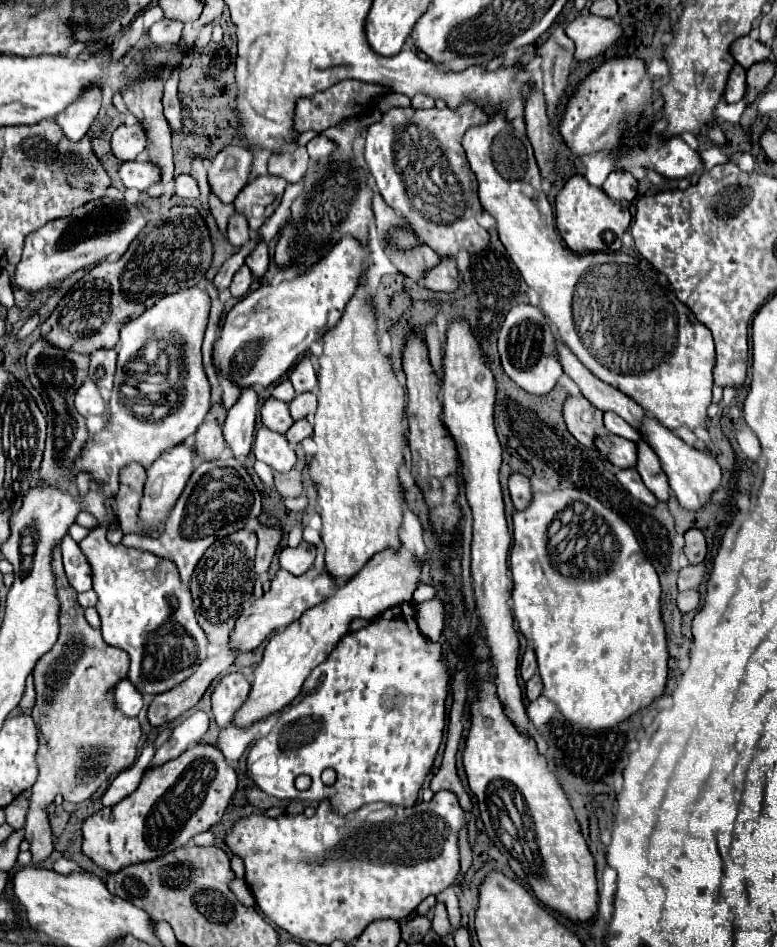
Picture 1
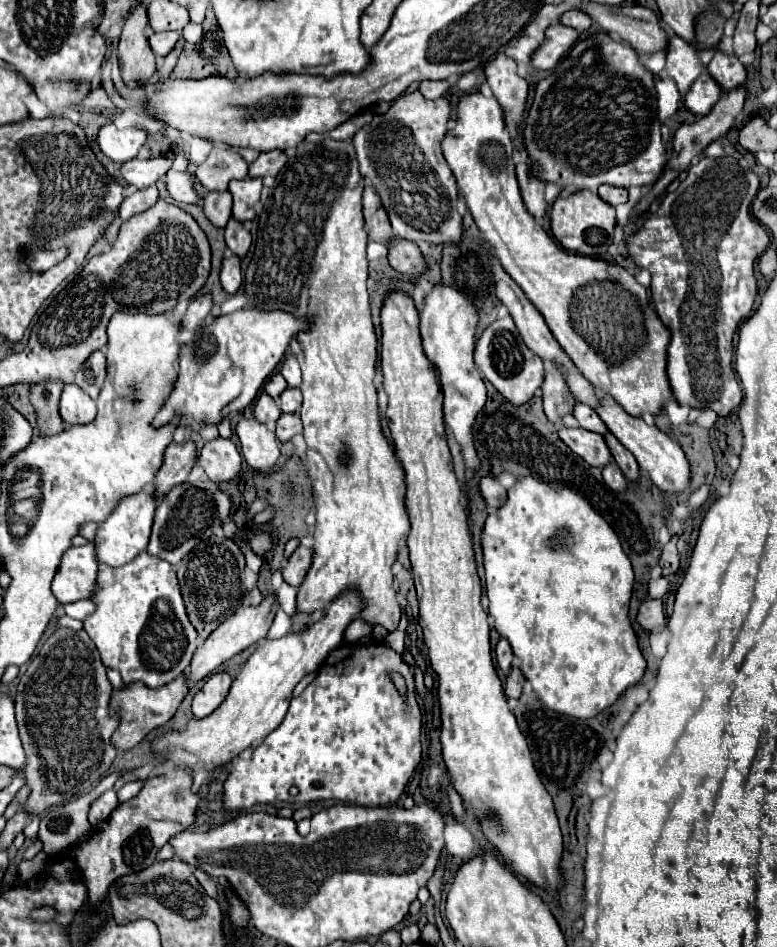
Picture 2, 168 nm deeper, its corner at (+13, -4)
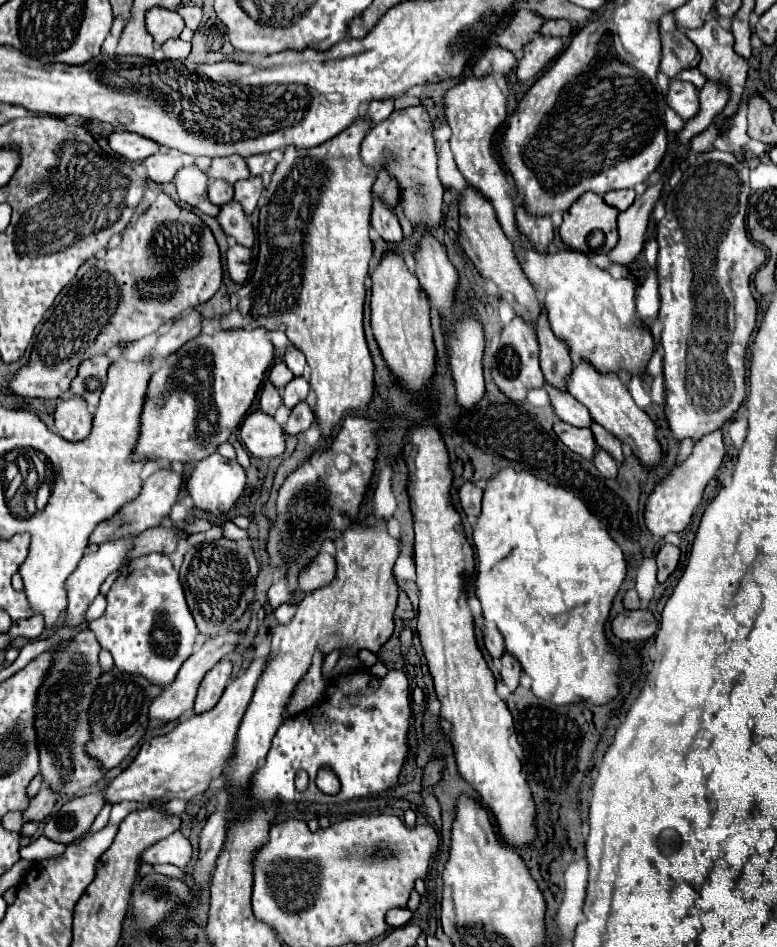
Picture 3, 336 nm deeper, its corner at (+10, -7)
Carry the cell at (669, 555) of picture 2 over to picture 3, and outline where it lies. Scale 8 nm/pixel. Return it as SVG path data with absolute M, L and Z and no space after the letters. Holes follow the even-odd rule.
M664 544L656 556L656 562L658 562L658 582L664 582L676 568L678 564L678 558L680 558L680 550L672 544Z

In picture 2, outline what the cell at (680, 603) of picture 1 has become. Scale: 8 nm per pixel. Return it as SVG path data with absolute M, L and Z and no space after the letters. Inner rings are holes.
M647 599L645 603L641 603L639 607L639 615L637 621L641 623L641 627L645 627L647 631L663 625L667 621L667 613L665 613L665 605L661 599Z

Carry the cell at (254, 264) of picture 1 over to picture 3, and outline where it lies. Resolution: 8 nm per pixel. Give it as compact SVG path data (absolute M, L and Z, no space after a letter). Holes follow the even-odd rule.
M230 200L228 204L222 206L222 210L218 214L218 222L228 236L236 238L238 244L244 244L248 248L254 244L252 224L248 222L248 216L244 214L242 206L236 200Z

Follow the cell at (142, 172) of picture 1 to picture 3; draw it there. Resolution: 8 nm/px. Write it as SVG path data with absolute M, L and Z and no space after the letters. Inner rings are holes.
M152 154L146 160L142 160L142 164L146 166L146 174L152 182L156 184L164 184L164 182L172 182L176 172L184 166L180 156L172 156L172 154Z

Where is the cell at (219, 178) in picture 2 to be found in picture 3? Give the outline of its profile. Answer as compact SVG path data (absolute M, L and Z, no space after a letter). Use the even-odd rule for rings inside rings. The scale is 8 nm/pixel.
M228 156L228 158L214 158L212 160L212 166L208 170L208 178L210 180L222 178L222 180L234 184L238 180L250 178L250 172L248 172L248 166L242 156Z

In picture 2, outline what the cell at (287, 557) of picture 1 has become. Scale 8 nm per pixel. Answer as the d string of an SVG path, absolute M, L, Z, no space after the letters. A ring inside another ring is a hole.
M299 545L297 549L295 549L295 553L285 561L285 565L283 565L283 579L289 583L289 585L293 585L293 587L297 587L297 585L301 585L301 581L303 581L303 577L305 577L305 573L307 573L307 569L309 569L309 565L311 565L311 557L313 557L313 551L311 549L307 549L307 547L303 547L303 545Z

